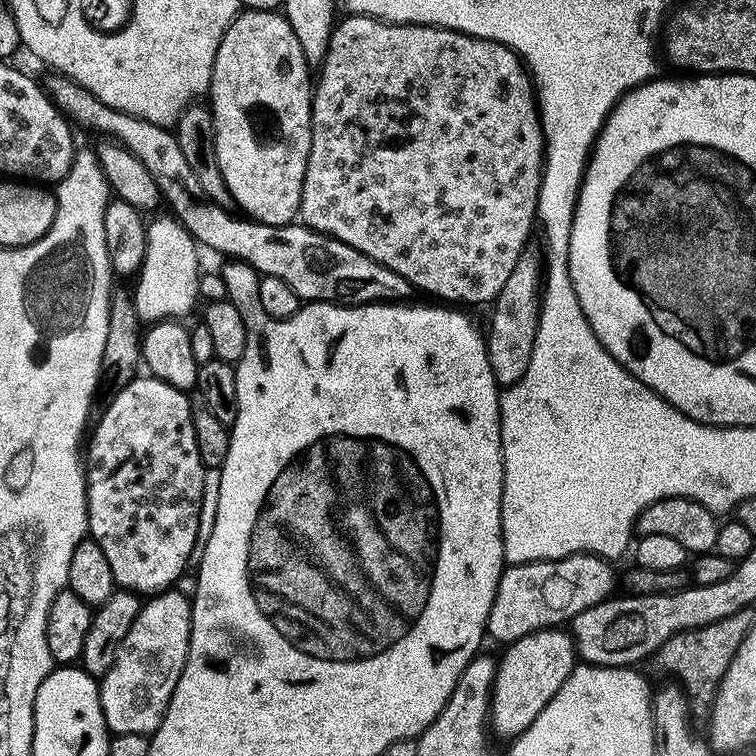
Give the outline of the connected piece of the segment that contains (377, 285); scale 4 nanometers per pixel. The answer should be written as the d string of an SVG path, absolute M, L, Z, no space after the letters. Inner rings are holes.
M52 74L48 84L46 83L46 91L51 96L53 104L64 113L73 125L81 124L84 128L93 128L96 132L102 132L100 134L103 137L123 144L134 154L134 158L138 158L138 162L142 162L142 166L146 166L146 170L150 170L150 178L154 178L154 182L159 186L163 203L165 205L168 203L172 207L171 215L179 220L186 231L195 238L197 245L204 247L205 244L206 247L228 256L224 258L240 260L243 264L248 264L253 268L260 276L282 278L282 282L286 282L286 286L290 286L290 290L294 290L294 294L298 294L301 301L304 302L327 302L355 306L381 302L404 302L411 297L408 295L413 295L412 284L406 282L406 278L402 278L402 274L394 274L394 270L382 266L382 262L374 262L374 258L362 254L362 250L354 250L354 246L346 246L346 242L327 236L324 232L316 232L313 228L305 228L300 222L261 224L251 218L239 220L238 217L232 216L236 214L229 209L218 206L212 200L205 200L202 186L198 186L198 177L194 174L194 170L190 170L190 165L186 162L175 135L165 125L146 122L142 118L106 106L106 102L102 102L94 94L90 94L90 90L86 90L68 76Z

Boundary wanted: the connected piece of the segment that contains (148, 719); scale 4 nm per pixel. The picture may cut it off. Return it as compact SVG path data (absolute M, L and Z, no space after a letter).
M176 591L161 592L153 595L149 604L141 603L134 626L118 646L114 666L99 681L100 705L109 733L151 734L164 720L174 686L186 666L192 629L191 599Z

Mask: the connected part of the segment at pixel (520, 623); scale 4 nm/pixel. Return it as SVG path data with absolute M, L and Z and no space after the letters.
M577 554L561 560L535 560L529 564L505 567L490 606L486 632L500 643L513 644L518 638L543 628L571 622L576 615L613 595L612 583L618 576L612 573L613 565L600 556Z

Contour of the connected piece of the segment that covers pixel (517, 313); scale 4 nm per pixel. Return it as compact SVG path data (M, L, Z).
M531 254L525 255L518 262L518 266L514 266L506 286L502 286L502 294L498 294L491 305L492 325L486 328L490 370L501 389L518 383L530 366L530 354L534 354L534 338L538 334L541 295L541 261L537 257L535 260Z

